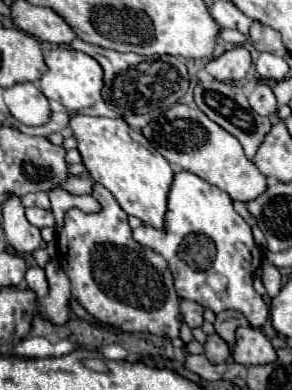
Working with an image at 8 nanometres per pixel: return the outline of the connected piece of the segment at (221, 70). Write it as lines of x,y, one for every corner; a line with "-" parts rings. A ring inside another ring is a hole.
237,45
207,63
207,73
219,81
233,83
241,81
247,77
249,69
251,69
251,53
243,45

